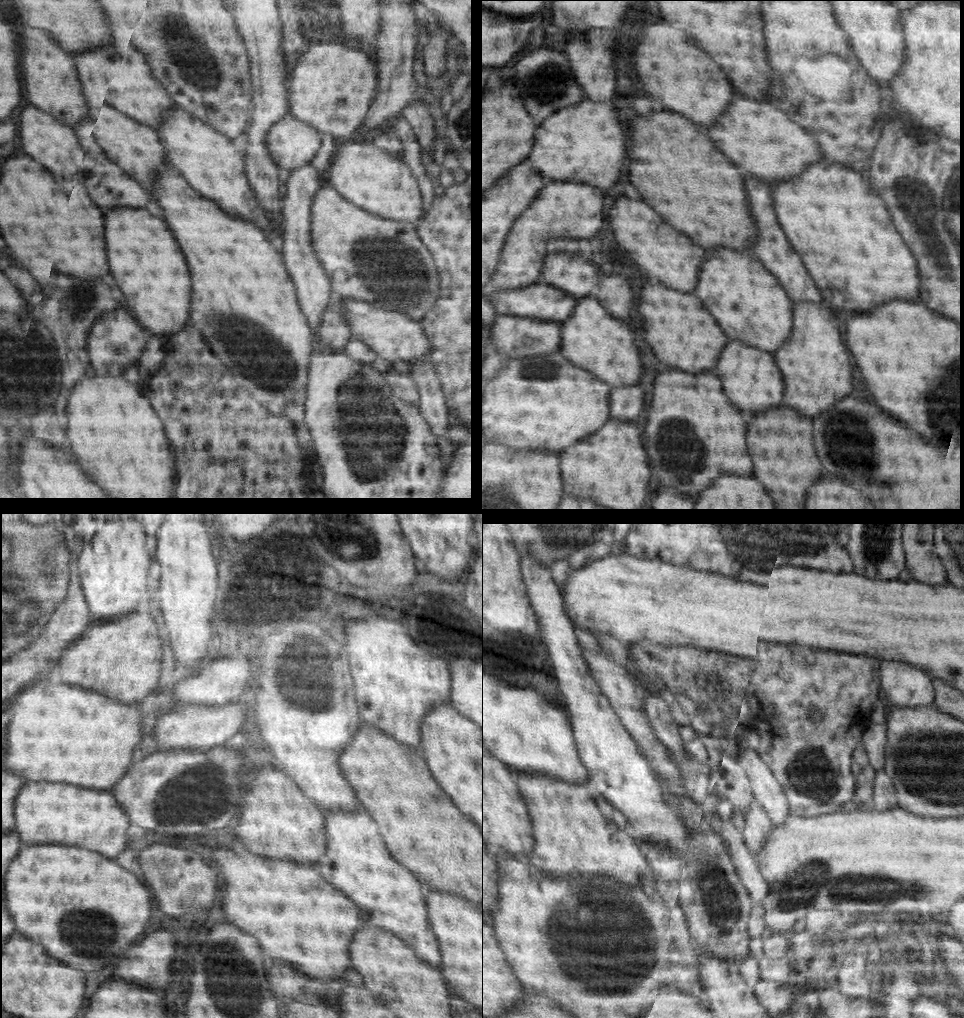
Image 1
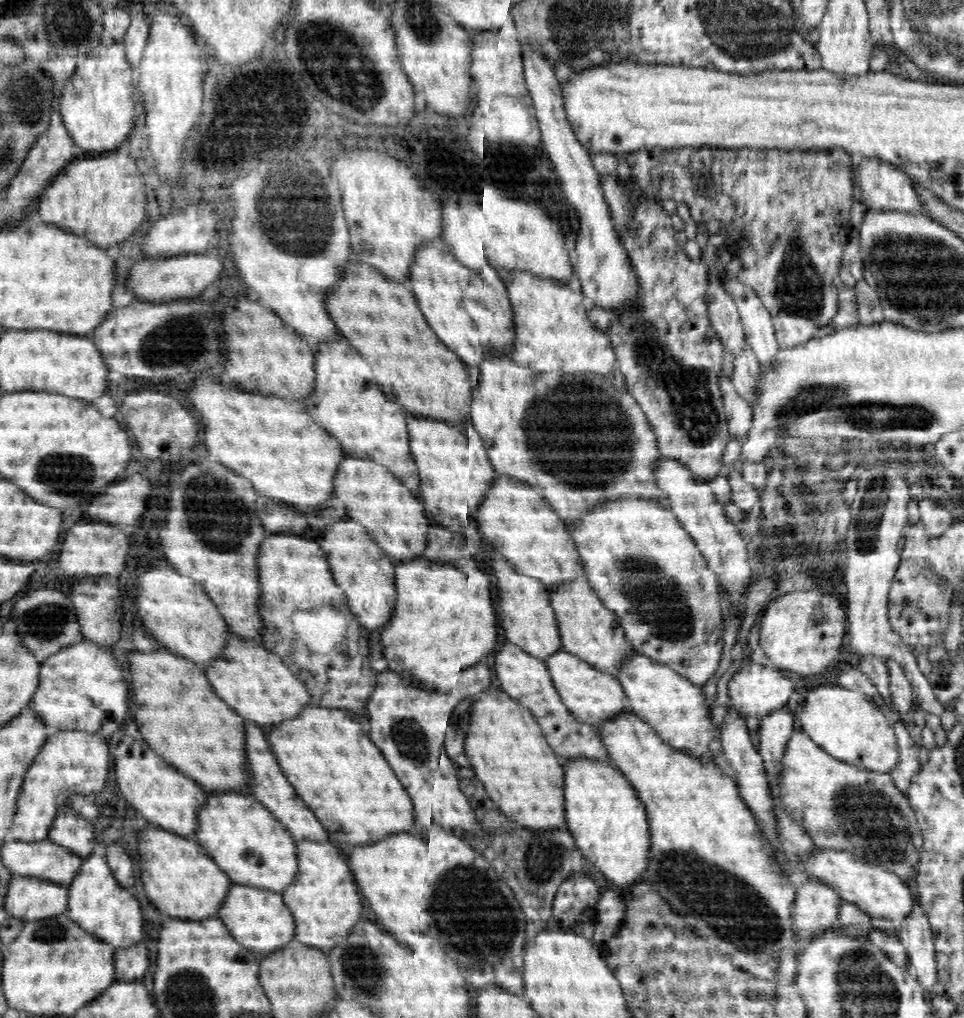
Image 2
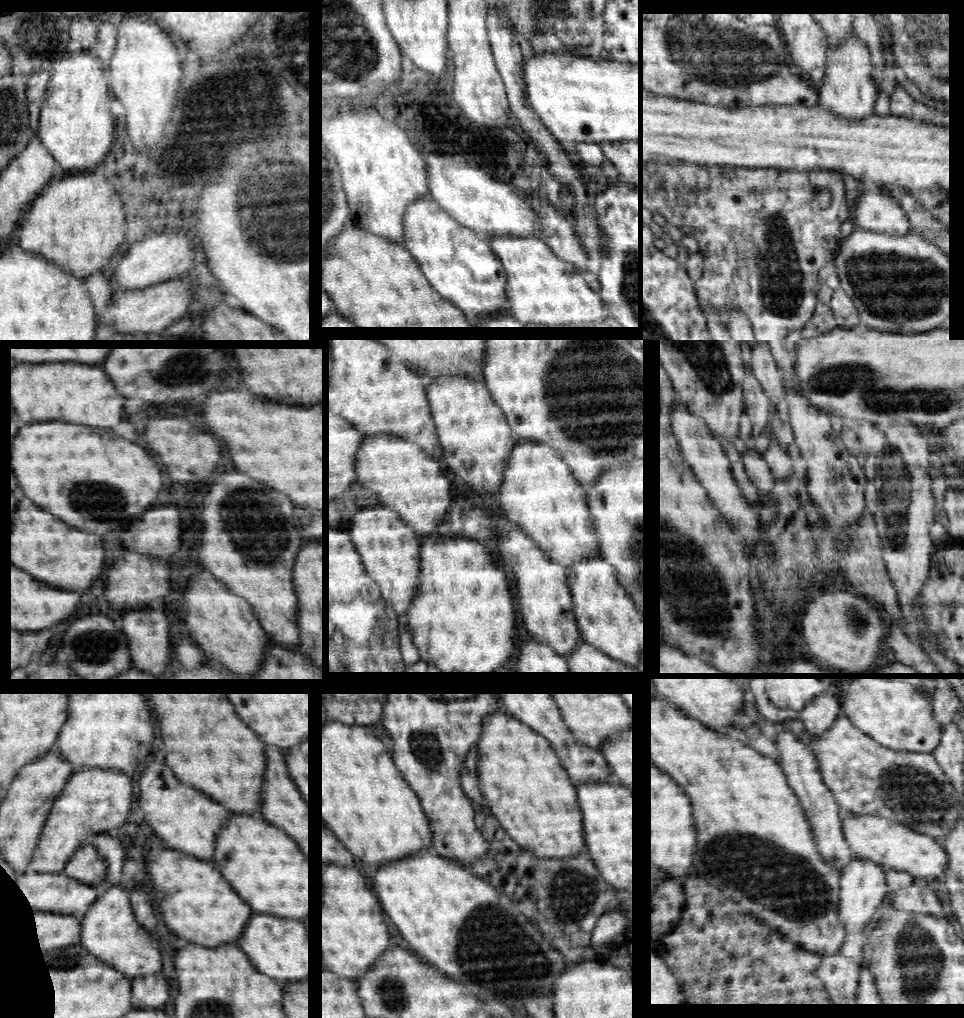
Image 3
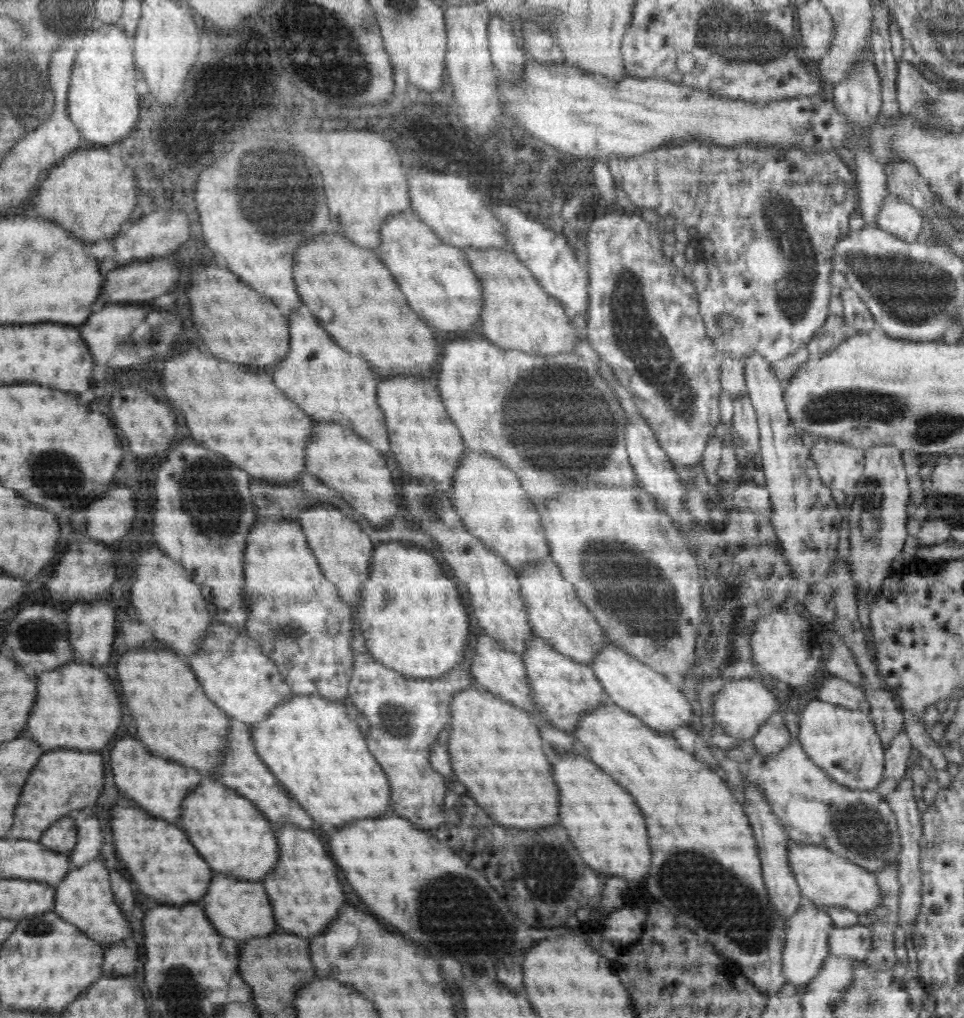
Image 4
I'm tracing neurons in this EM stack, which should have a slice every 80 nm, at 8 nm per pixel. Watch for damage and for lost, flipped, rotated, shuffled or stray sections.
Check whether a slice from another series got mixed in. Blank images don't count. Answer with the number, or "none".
none

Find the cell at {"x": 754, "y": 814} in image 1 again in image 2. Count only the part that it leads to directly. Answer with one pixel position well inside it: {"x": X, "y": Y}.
{"x": 745, "y": 371}

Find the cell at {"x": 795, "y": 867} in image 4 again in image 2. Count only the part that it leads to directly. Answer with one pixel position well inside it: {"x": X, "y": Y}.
{"x": 884, "y": 895}

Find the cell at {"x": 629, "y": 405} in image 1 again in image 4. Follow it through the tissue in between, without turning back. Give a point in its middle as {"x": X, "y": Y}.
{"x": 121, "y": 959}

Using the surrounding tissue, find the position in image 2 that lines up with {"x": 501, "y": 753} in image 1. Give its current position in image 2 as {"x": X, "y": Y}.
{"x": 501, "y": 262}

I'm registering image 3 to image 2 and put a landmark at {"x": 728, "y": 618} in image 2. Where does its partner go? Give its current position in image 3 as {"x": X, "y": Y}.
{"x": 770, "y": 615}

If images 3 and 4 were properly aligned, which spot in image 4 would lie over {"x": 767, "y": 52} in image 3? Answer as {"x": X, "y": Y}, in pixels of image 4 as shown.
{"x": 786, "y": 33}

